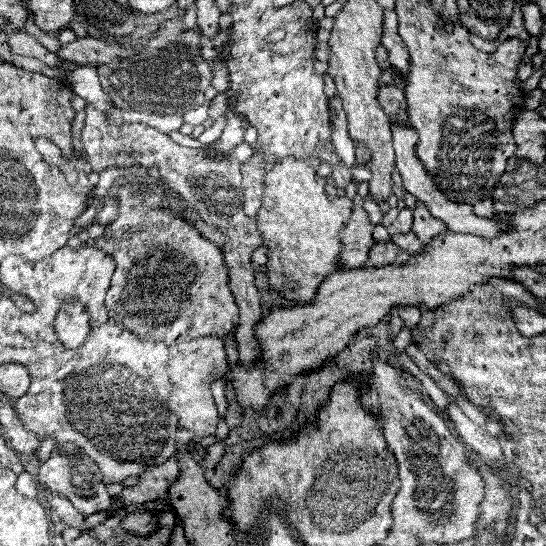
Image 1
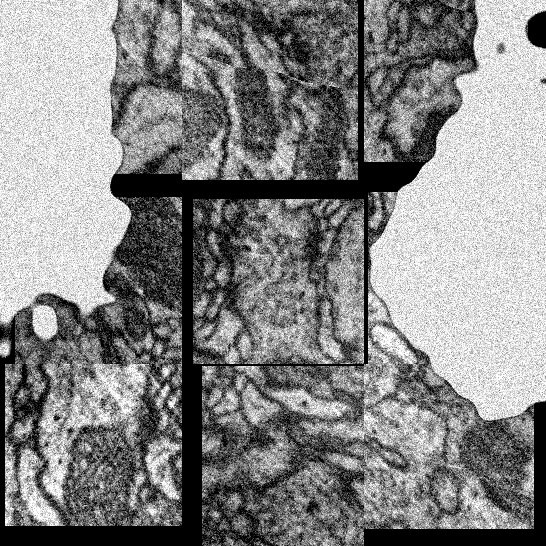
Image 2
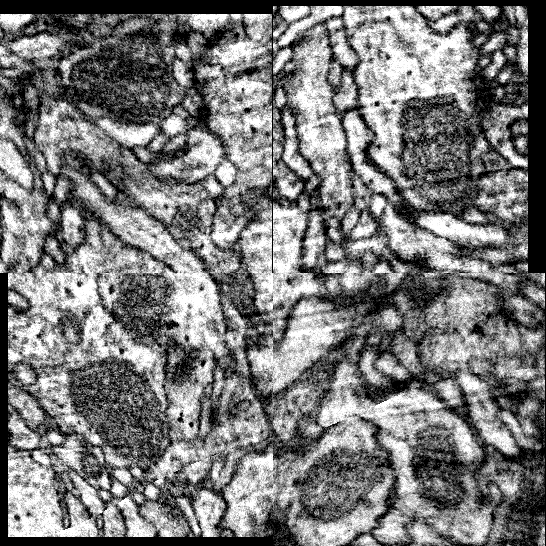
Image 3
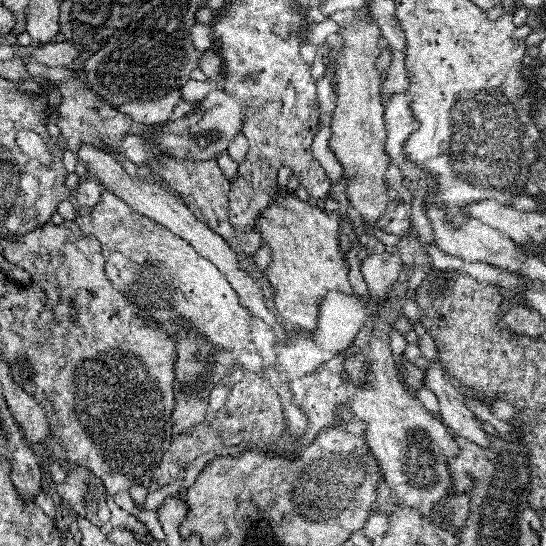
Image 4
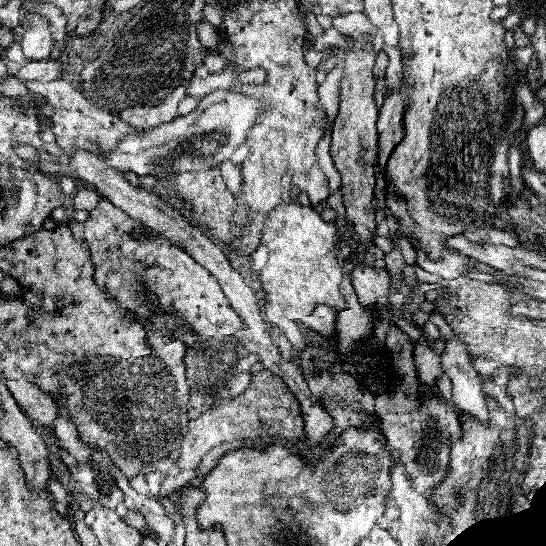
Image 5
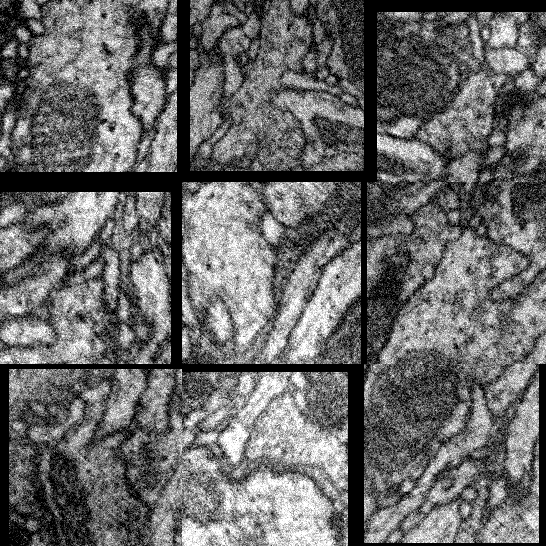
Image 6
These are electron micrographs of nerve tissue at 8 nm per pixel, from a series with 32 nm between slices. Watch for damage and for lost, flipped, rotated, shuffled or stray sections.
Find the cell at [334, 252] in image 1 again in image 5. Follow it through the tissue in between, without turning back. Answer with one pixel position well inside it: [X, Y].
[302, 272]

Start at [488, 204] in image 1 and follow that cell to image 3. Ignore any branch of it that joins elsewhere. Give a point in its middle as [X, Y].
[473, 215]

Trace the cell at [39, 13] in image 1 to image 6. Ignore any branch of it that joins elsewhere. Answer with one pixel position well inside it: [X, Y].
[504, 31]

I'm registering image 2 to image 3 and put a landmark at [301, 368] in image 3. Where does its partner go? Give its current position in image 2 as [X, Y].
[145, 158]

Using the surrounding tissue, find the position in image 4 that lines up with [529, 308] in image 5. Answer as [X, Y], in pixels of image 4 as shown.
[513, 318]

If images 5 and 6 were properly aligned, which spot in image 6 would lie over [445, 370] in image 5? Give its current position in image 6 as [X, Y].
[140, 396]

